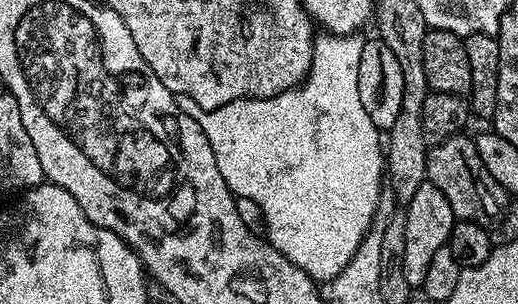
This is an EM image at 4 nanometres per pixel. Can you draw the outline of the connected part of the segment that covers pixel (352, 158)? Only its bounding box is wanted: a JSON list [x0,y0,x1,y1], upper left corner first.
[176,33,386,281]

